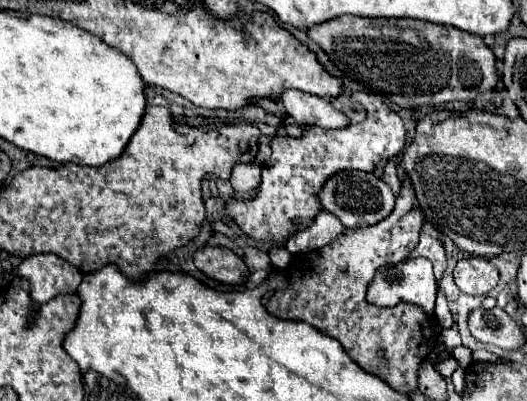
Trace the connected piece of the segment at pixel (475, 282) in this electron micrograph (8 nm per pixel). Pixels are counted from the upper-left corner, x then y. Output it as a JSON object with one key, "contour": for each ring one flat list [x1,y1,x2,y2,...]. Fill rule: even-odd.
{"contour":[[467,257,455,265,455,283,463,293,487,295,499,281,497,267,485,257]]}

